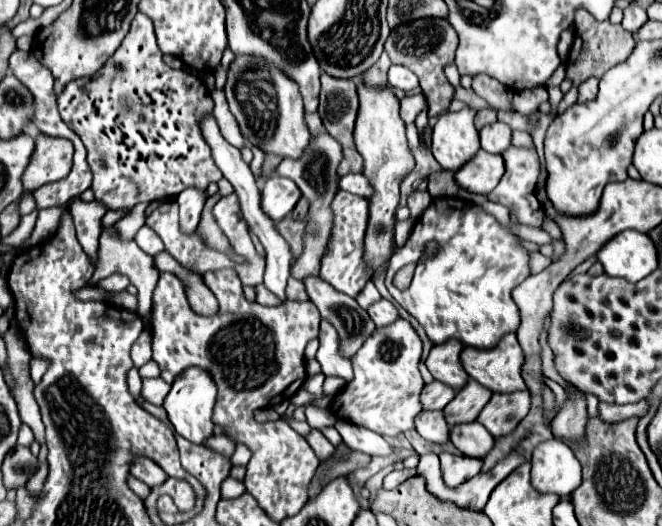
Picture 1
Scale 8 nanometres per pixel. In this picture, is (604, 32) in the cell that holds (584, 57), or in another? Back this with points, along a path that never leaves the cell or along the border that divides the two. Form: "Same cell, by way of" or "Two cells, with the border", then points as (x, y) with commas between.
Same cell, by way of (593, 48)

